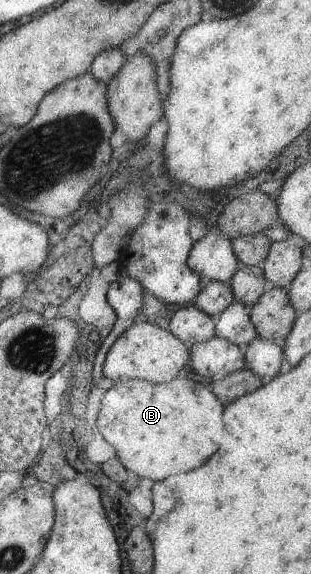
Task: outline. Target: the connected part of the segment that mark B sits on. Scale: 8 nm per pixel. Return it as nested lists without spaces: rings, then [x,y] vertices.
[[[174,378],[167,382],[147,382],[127,379],[112,384],[101,399],[97,416],[89,423],[115,449],[115,456],[126,471],[132,471],[139,479],[164,479],[174,473],[196,469],[218,449],[218,439],[224,433],[222,425],[223,403],[212,395],[206,382],[187,378]]]

